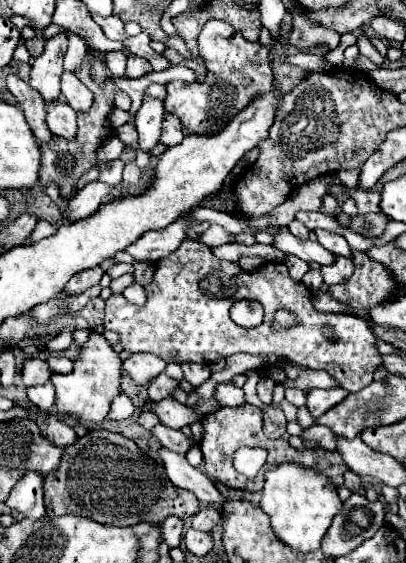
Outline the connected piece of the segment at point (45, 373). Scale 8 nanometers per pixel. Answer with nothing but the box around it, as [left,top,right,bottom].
[21,359,53,387]

